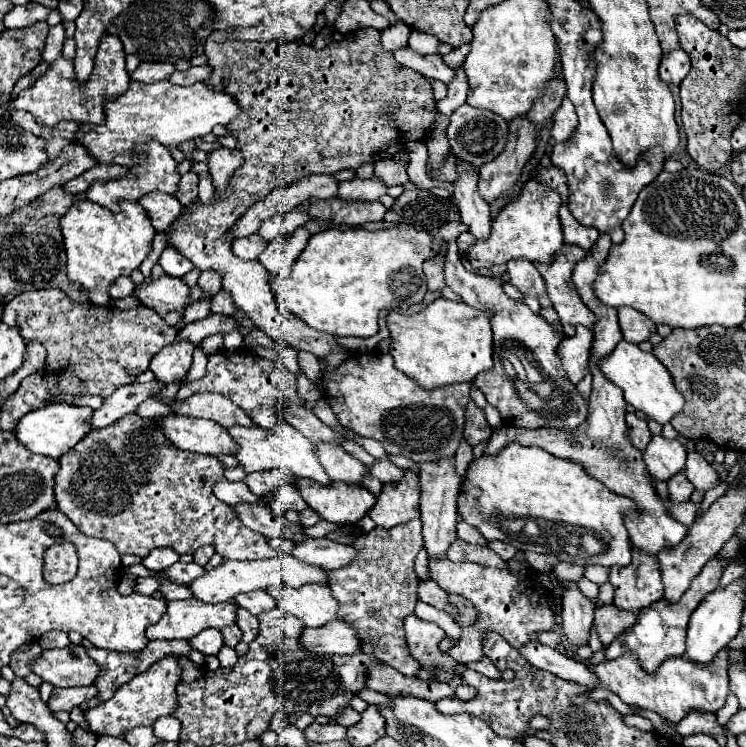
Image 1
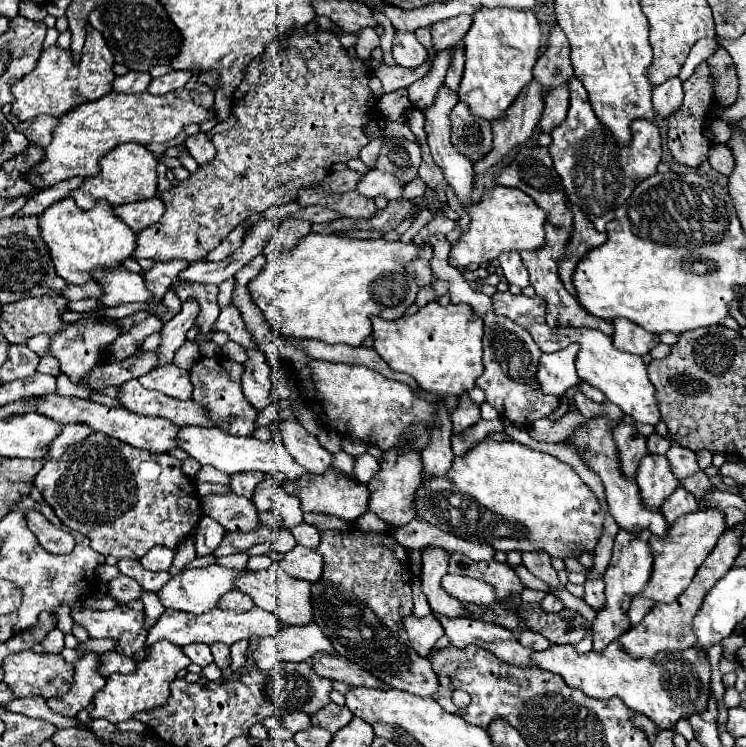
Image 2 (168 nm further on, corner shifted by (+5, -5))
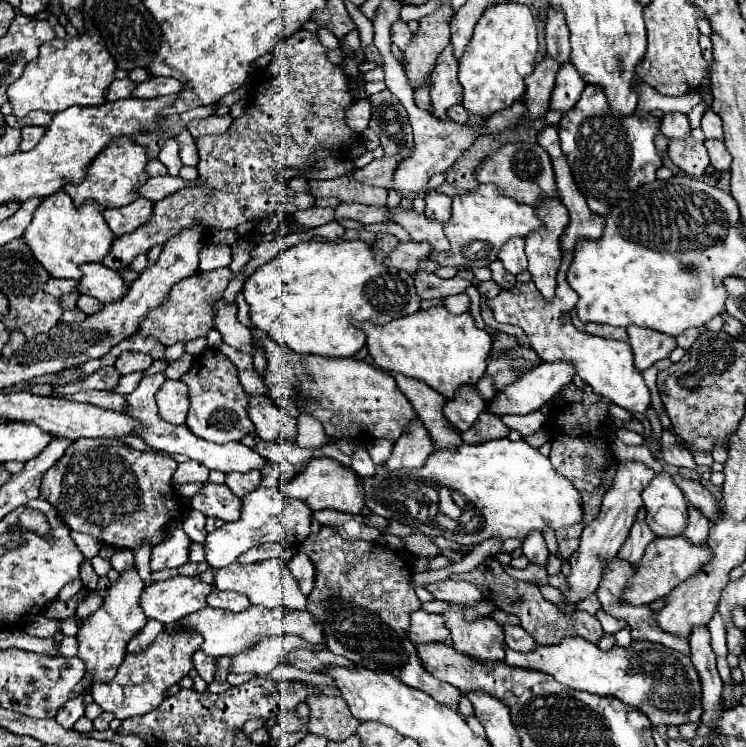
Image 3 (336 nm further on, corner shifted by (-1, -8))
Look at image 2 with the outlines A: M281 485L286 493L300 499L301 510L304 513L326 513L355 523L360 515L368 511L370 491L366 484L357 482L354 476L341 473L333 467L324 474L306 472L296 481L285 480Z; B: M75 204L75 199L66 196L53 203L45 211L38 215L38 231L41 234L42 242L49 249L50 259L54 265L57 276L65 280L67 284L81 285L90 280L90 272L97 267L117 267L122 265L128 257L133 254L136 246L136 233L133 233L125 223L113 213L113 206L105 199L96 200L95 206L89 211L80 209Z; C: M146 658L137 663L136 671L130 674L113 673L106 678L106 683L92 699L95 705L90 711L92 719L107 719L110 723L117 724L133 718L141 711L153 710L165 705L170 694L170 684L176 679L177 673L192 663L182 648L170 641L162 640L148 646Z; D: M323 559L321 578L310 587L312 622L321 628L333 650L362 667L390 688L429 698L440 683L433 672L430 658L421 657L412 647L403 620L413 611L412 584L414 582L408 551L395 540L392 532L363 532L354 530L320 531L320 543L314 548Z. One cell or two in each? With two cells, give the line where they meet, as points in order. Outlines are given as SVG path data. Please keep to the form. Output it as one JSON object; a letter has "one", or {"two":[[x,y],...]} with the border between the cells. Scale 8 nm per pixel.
{"A":"one","B":"one","C":"one","D":"one"}

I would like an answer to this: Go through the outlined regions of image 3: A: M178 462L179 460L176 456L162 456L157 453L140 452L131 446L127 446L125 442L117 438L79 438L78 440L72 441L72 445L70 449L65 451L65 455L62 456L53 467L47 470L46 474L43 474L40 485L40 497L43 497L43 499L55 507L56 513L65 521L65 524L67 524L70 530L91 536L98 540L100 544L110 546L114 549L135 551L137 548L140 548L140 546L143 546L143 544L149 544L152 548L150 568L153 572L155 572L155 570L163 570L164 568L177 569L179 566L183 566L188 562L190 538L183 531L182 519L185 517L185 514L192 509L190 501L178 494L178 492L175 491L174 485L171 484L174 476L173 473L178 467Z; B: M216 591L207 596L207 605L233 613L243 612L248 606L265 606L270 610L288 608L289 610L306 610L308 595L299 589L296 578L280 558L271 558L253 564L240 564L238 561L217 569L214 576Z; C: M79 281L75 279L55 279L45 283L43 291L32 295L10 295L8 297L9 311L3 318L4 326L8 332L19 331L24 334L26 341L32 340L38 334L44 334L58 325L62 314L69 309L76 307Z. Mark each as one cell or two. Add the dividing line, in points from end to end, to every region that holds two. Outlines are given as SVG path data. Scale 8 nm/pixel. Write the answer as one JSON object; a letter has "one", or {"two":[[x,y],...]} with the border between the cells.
{"A":{"two":[[181,519],[177,519],[168,528],[166,536],[152,549]]},"B":{"two":[[216,590],[237,591],[242,593],[251,604]]},"C":{"two":[[43,291],[56,296],[71,292],[77,295]]}}

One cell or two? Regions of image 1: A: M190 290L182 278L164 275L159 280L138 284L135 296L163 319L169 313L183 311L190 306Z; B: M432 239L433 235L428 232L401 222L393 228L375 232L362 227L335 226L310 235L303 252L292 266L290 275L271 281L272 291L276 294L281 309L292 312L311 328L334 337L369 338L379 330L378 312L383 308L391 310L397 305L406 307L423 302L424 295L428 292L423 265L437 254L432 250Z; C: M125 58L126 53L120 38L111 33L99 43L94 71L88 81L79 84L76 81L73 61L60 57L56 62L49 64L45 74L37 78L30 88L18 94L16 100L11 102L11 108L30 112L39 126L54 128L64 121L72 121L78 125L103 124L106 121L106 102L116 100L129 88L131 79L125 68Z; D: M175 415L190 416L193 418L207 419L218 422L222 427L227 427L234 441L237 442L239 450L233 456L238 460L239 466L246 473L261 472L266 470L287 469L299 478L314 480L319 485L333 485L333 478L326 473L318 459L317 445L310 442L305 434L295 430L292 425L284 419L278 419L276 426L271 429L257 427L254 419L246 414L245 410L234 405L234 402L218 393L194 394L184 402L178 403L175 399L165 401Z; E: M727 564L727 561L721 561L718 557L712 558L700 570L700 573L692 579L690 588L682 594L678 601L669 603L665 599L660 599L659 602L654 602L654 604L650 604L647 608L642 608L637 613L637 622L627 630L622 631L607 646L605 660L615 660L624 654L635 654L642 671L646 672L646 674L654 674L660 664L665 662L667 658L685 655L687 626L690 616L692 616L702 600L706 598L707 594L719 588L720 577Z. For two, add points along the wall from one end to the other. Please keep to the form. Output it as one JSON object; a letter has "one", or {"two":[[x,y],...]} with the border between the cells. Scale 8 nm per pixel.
{"A":"one","B":"one","C":"one","D":{"two":[[227,427],[232,425],[256,427]]},"E":"one"}

